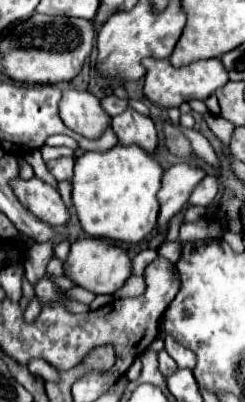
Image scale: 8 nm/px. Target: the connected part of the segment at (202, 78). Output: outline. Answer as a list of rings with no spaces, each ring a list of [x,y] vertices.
[[[145,58],[143,64],[147,66],[147,76],[145,76],[145,94],[149,100],[155,104],[169,108],[169,106],[181,106],[187,100],[205,100],[209,98],[217,88],[223,88],[229,82],[229,74],[223,68],[223,62],[219,58],[209,58],[209,60],[195,60],[187,66],[175,68],[171,66],[169,60],[159,60],[159,58]]]

